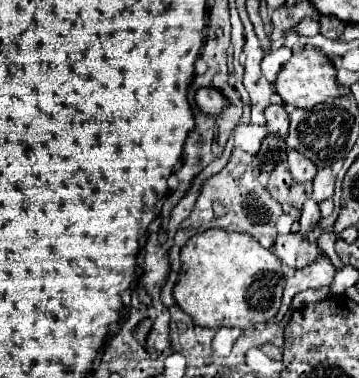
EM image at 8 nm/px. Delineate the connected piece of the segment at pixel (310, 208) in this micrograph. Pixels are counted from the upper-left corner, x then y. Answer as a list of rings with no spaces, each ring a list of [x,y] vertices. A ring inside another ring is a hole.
[[[309,198],[309,200],[303,204],[303,208],[301,208],[301,218],[299,218],[299,222],[301,222],[301,234],[309,236],[309,232],[317,226],[319,220],[321,220],[319,204]]]

